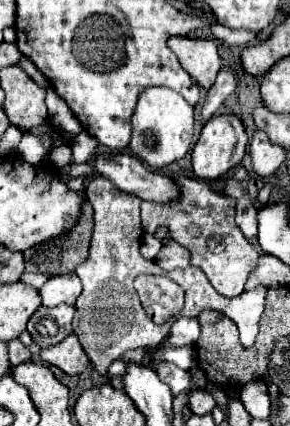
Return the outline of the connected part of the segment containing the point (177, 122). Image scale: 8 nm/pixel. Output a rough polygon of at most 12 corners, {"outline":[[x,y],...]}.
{"outline":[[145,88],[129,148],[151,166],[181,160],[193,142],[193,106]]}

